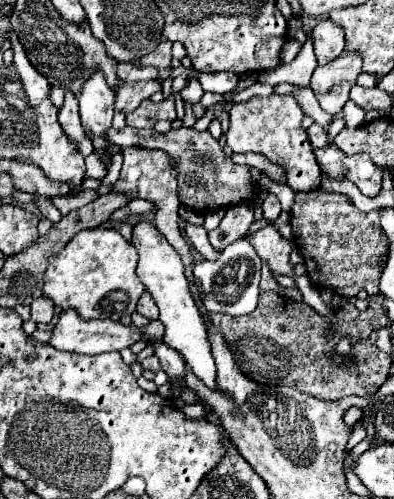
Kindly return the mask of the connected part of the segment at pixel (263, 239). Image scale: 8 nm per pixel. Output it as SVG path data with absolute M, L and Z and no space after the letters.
M272 224L246 236L246 240L254 246L262 262L270 266L270 272L274 276L295 276L293 266L290 264L292 244L290 240L282 238L282 234Z

